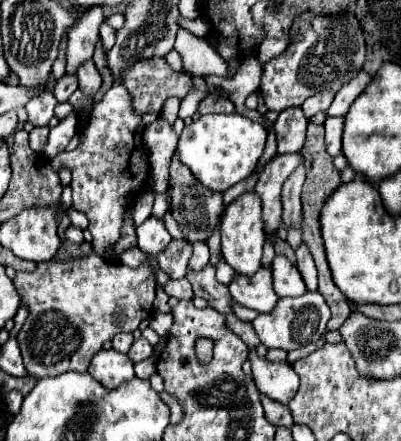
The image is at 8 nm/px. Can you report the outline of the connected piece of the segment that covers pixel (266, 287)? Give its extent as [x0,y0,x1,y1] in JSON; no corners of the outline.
[230,269,276,313]

